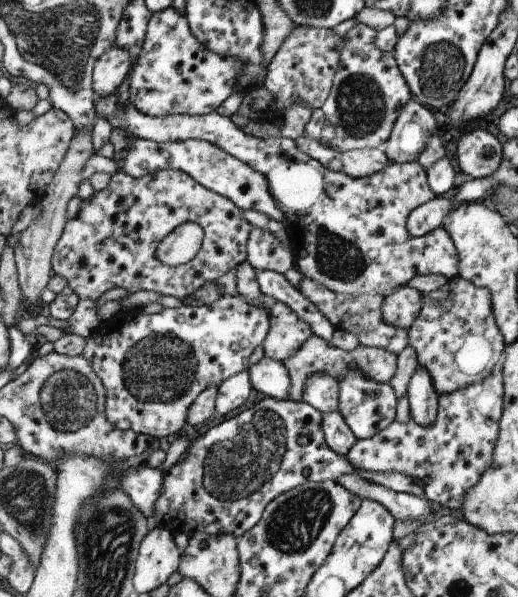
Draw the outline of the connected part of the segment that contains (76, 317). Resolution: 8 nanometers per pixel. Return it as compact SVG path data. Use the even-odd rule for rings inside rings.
M158 170L146 173L138 179L122 171L114 172L106 189L94 192L88 199L82 199L78 215L66 219L64 229L52 251L50 265L52 271L66 279L66 283L76 294L77 304L67 319L64 333L87 337L92 326L92 316L96 301L108 289L120 287L128 294L135 291L156 291L161 295L172 295L181 299L200 289L204 283L217 280L223 273L234 269L246 260L245 245L252 226L229 199L203 188L190 175L180 170ZM194 222L203 231L201 249L192 259L176 266L167 266L156 259L156 246L166 235L180 224Z

